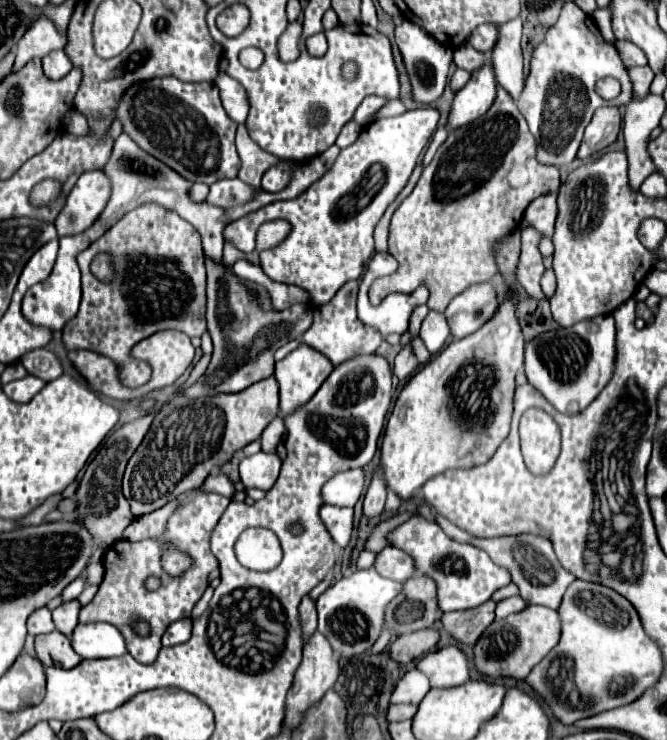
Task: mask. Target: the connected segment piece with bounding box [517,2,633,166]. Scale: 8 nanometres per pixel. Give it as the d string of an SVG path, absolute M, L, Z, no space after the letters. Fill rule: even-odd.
M567 2L559 20L545 32L545 40L533 50L531 68L525 78L525 88L517 100L517 108L525 116L529 130L537 140L537 158L543 164L563 166L573 162L583 130L591 122L593 112L607 104L629 104L631 92L627 68L621 62L615 46L601 38L601 32L589 14L581 12L577 4ZM605 76L613 76L621 82L621 94L609 102L595 92L595 82Z

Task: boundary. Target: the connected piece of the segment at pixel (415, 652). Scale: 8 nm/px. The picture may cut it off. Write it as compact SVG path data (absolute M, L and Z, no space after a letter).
M423 628L413 634L399 636L389 646L389 656L391 656L391 660L395 660L399 664L409 664L409 662L421 658L423 654L431 652L437 642L439 642L439 632L435 632L433 628Z

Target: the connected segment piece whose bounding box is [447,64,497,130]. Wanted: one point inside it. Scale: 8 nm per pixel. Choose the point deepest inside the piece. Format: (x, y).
(475, 99)

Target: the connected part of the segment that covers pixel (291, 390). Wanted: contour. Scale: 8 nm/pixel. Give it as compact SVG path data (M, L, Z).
M299 344L283 360L275 362L275 380L279 384L279 410L281 414L293 412L293 408L305 404L313 392L331 374L333 364L315 348Z

